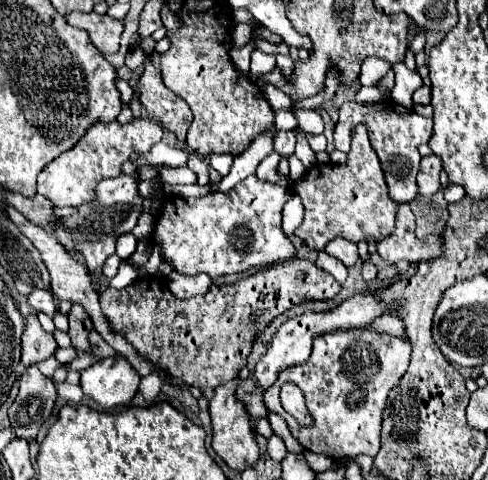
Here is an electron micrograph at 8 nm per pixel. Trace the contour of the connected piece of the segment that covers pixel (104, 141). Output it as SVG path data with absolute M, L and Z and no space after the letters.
M135 118L125 126L119 122L97 122L87 130L75 148L67 150L67 154L55 158L41 170L37 192L43 194L53 206L79 206L83 202L91 202L95 196L95 186L101 180L117 176L121 164L129 160L131 152L147 154L149 148L161 140L161 136L163 128L155 120Z

